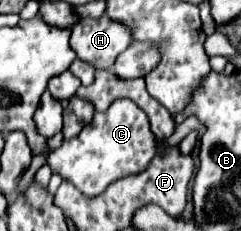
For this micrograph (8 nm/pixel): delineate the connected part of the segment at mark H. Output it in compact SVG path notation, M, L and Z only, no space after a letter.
M110 16L82 18L72 28L72 50L98 70L112 68L116 56L132 44L132 30Z

